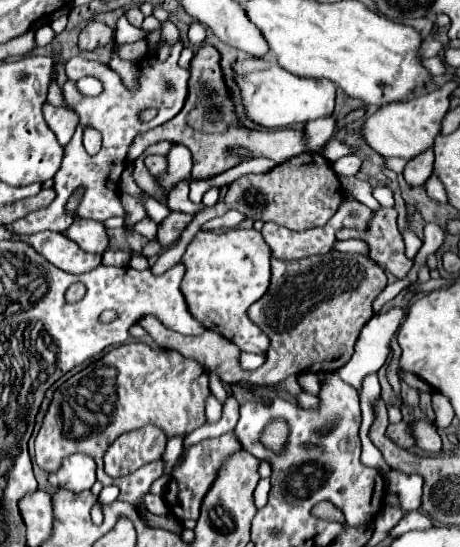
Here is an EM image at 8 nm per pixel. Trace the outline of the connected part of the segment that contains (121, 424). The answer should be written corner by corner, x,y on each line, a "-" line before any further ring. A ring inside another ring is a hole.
142,341
122,343
56,389
34,441
36,463
52,473
68,455
86,453
98,465
98,481
102,485
118,485
118,500
144,511
142,495
148,493
152,481
164,475
164,461
148,463
136,473
112,479
102,469
104,451
118,435
144,425
160,427
168,439
192,433
206,423
204,405
210,393
208,373
196,361
182,357
178,351
154,349

